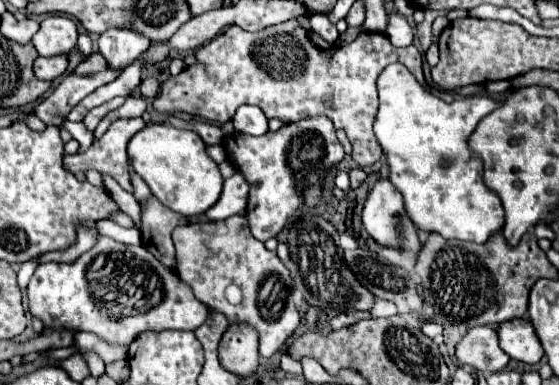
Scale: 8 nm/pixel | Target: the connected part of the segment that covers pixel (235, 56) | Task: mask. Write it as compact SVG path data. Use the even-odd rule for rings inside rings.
M295 19L287 23L279 23L275 27L267 27L257 33L249 33L237 25L231 25L221 35L217 35L211 43L199 47L195 55L199 59L199 65L185 67L177 77L169 77L161 85L161 91L153 101L153 107L157 111L191 113L191 115L199 115L215 123L229 121L235 109L243 103L257 105L261 107L267 119L279 119L283 123L293 123L293 121L301 121L307 117L325 115L327 119L333 121L335 129L343 129L347 133L353 145L351 157L359 167L371 167L383 157L383 151L377 139L373 137L373 115L379 107L379 101L377 101L379 73L389 63L403 63L413 75L417 75L417 81L429 89L427 81L423 79L423 71L421 71L421 53L417 51L415 45L399 49L391 45L391 41L383 33L369 33L369 35L359 35L355 43L341 47L341 51L335 53L331 59L323 59L323 55L319 55L319 47L307 37L305 27Z

